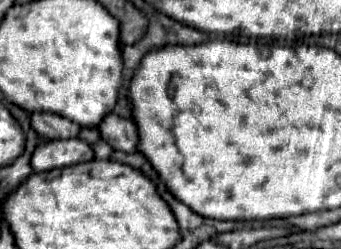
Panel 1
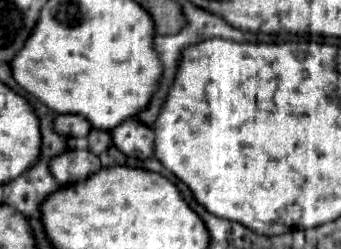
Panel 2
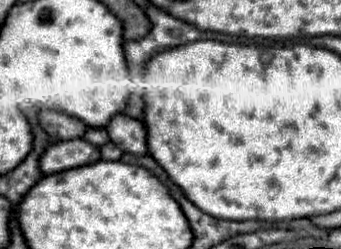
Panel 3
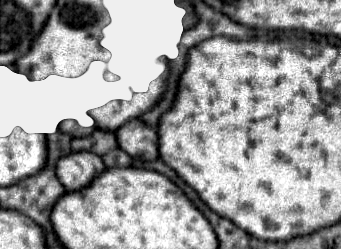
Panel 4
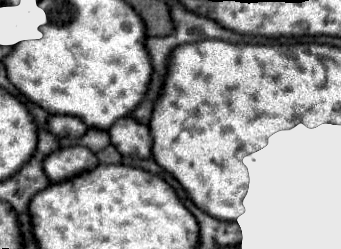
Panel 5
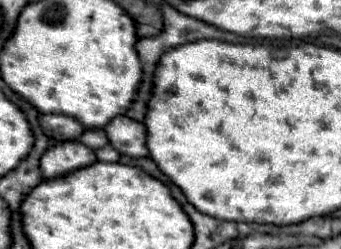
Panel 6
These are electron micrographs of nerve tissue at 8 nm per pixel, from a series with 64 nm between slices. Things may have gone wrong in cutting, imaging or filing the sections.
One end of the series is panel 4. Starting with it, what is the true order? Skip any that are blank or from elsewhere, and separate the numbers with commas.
4, 2, 5, 6, 3, 1

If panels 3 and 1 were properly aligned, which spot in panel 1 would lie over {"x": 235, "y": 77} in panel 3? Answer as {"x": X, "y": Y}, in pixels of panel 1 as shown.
{"x": 240, "y": 74}

